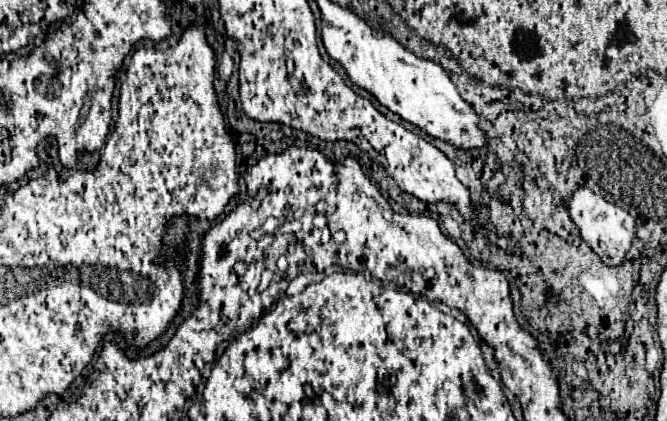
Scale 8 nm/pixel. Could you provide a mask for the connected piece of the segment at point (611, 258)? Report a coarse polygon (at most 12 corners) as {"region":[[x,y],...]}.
{"region":[[579,187],[569,213],[605,265],[621,265],[635,219]]}

